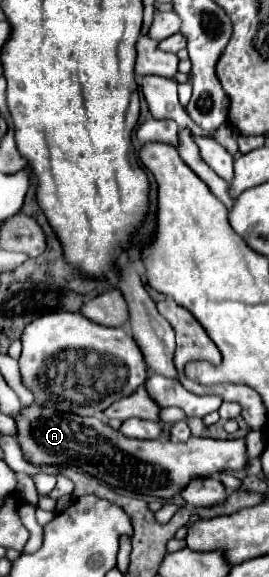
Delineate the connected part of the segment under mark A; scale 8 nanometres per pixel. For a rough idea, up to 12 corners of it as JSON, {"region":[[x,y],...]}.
{"region":[[46,406],[16,418],[30,464],[164,500],[246,468],[244,438],[132,440]]}

